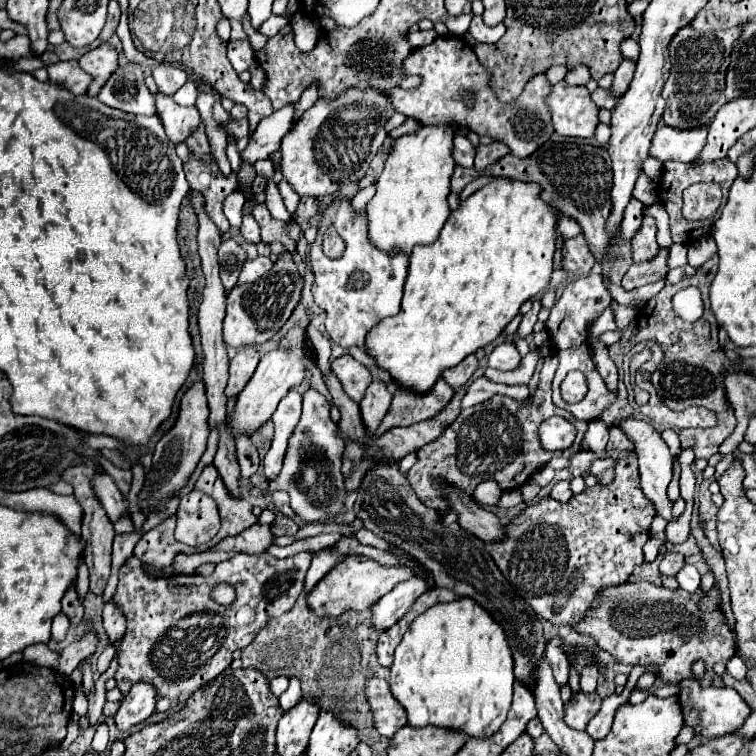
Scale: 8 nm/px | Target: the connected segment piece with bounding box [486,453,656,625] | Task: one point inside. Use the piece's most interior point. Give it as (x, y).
(558, 556)

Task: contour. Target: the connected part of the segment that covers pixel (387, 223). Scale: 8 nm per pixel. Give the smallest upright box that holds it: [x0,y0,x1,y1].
[368,125,456,255]

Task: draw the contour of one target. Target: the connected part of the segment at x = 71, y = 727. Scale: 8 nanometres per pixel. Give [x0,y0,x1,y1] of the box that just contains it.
[61,713,79,749]

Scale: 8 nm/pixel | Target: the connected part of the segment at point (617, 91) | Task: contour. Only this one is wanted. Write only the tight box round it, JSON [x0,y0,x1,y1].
[610,61,636,101]

